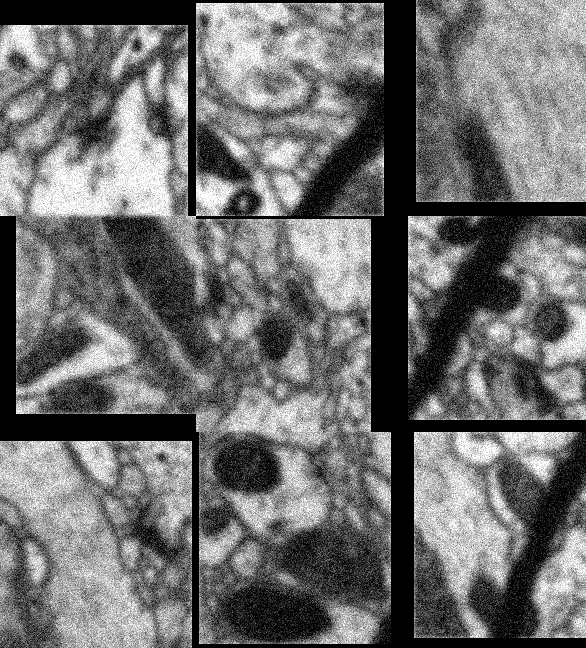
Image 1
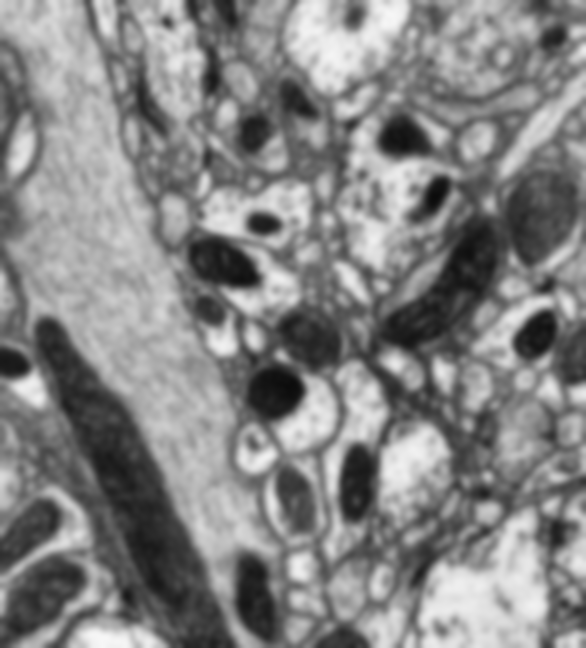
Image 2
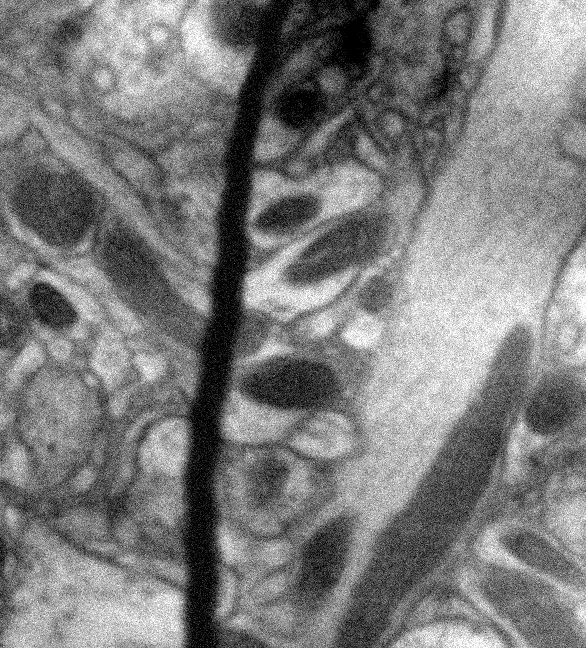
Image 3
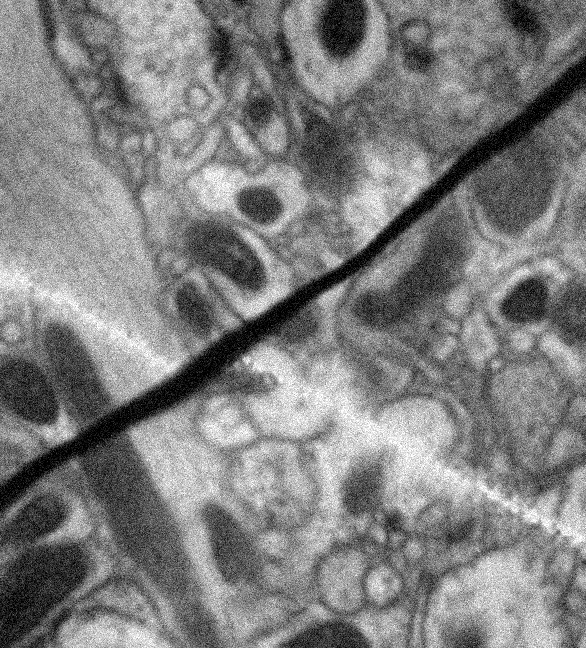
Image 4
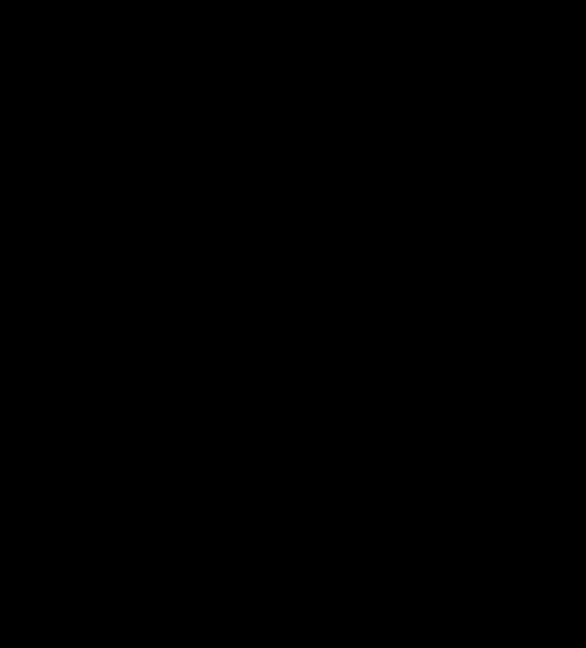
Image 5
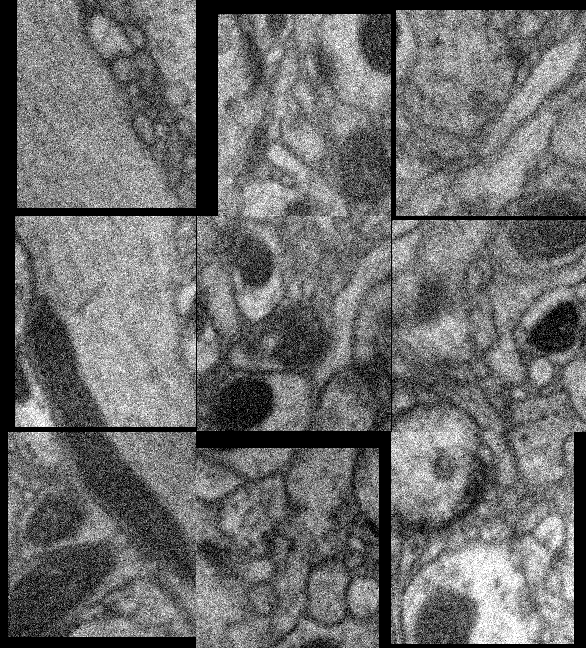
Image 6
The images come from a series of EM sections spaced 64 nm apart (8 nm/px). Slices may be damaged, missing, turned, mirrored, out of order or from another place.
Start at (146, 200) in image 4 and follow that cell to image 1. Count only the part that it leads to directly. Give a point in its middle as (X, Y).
(168, 616)

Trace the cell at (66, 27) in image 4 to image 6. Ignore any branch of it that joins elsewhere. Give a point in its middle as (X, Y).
(104, 35)

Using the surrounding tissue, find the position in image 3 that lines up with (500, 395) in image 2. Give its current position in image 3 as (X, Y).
(83, 367)

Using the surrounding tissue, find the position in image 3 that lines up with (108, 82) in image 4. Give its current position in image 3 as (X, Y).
(452, 78)

